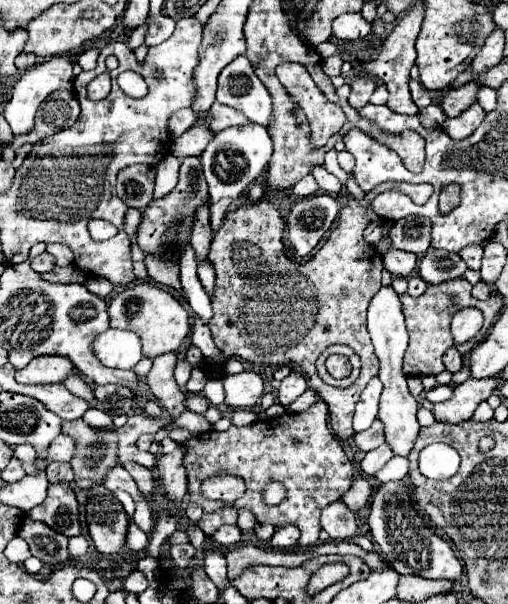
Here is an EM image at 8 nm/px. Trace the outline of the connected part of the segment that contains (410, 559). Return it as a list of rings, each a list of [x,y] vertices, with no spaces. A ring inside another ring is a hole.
[[[390,481],[390,483],[384,483],[376,491],[372,499],[372,511],[368,517],[368,525],[380,551],[384,553],[384,557],[390,561],[390,565],[398,573],[420,575],[426,579],[448,579],[448,581],[458,581],[462,577],[462,565],[456,559],[452,547],[444,539],[434,535],[432,529],[424,523],[424,519],[410,505],[408,483]]]

